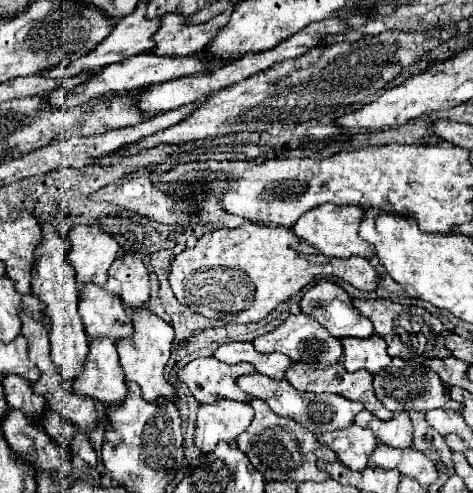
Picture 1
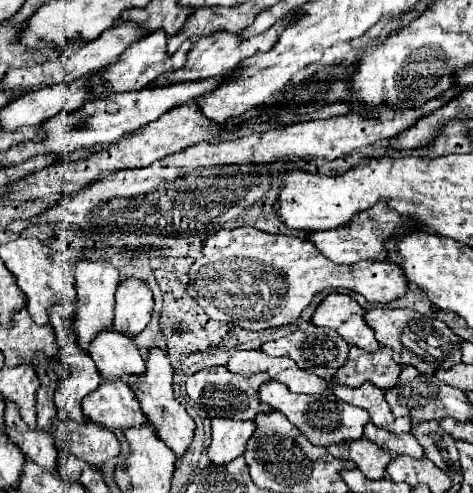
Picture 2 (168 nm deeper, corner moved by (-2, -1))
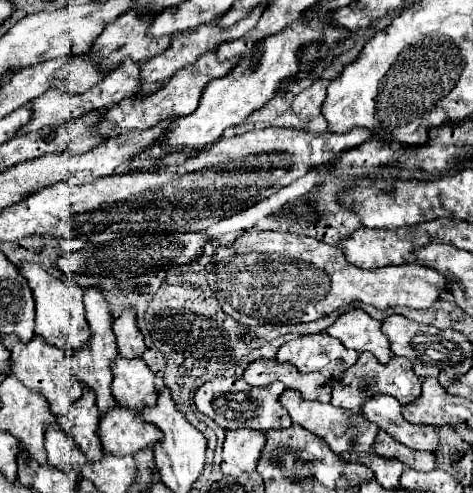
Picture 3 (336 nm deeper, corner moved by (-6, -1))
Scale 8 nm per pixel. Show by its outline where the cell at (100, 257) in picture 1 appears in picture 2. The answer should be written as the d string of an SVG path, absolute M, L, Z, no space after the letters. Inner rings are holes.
M76 261L74 269L76 277L76 291L78 291L78 307L76 307L76 319L74 319L74 331L78 335L78 347L88 351L88 345L92 339L114 325L114 293L120 283L118 271L106 263L106 261Z

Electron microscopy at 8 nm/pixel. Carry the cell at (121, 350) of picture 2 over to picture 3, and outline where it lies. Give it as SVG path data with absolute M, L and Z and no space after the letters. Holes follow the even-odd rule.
M116 357L110 367L114 373L112 395L120 405L140 411L142 407L156 403L154 373L142 357Z

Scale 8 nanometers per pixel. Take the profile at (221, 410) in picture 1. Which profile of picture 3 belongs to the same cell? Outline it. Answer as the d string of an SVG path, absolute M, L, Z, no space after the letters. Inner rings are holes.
M252 429L226 431L222 451L222 473L238 477L256 469L260 451L264 447L264 433Z

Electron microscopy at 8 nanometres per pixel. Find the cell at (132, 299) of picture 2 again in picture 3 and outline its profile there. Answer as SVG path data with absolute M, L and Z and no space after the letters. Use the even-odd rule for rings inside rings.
M126 307L112 325L120 357L140 357L144 351L144 335L136 323L136 309Z

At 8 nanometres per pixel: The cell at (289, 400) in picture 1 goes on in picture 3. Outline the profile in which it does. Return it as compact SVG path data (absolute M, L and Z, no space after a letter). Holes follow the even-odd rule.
M286 389L280 395L280 403L290 413L290 417L292 417L292 421L296 425L302 425L304 429L308 429L314 435L322 437L330 445L330 449L334 453L344 453L344 451L372 451L372 443L374 443L374 435L378 433L378 427L374 423L370 423L368 419L364 419L360 415L352 415L350 411L346 411L342 407L334 407L332 403L306 401L294 389Z

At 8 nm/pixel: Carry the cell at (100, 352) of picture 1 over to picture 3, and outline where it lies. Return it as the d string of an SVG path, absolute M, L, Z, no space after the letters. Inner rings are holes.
M116 403L108 413L102 413L98 423L102 447L114 455L134 455L138 449L156 443L162 437L156 425L146 423L138 411Z

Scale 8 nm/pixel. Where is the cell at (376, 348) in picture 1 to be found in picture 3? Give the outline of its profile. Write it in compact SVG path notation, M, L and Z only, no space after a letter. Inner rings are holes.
M360 353L358 361L350 369L346 369L340 377L334 379L332 403L336 407L344 407L344 409L360 413L362 403L368 397L378 395L378 393L388 393L388 395L396 397L400 403L410 403L410 401L414 401L420 395L420 379L414 375L410 359L394 355L388 363L380 363L378 359L374 359L374 355Z

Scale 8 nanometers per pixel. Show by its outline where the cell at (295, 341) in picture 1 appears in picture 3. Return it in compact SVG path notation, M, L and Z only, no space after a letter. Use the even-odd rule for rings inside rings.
M322 331L284 343L276 351L276 359L294 363L302 373L318 371L332 379L356 363L358 351L346 349L338 339Z

